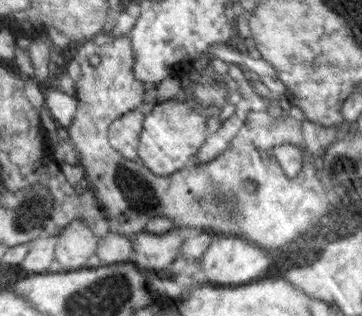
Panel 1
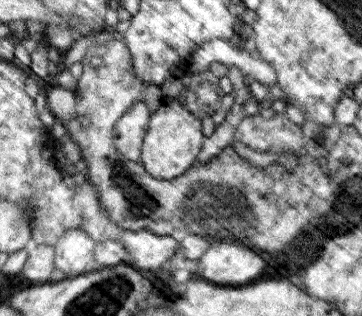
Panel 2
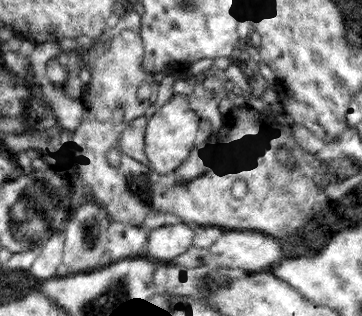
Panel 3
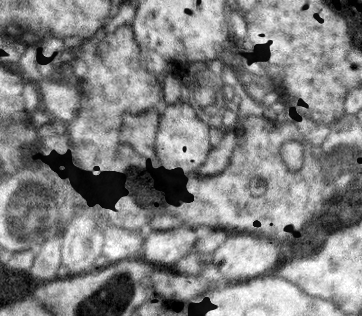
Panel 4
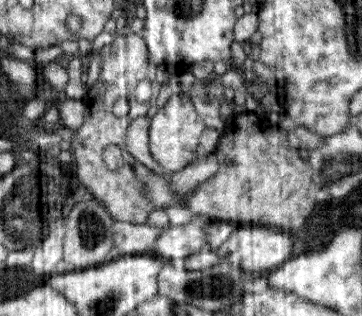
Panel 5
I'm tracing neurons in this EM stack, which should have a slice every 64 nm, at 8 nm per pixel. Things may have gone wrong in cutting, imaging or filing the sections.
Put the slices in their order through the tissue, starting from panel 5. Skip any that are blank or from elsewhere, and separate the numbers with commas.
5, 3, 4, 1, 2

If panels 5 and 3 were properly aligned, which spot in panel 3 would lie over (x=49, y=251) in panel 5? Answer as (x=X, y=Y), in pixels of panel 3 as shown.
(x=52, y=253)

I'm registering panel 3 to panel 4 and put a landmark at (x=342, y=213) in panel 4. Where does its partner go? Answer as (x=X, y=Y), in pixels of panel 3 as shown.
(x=341, y=217)

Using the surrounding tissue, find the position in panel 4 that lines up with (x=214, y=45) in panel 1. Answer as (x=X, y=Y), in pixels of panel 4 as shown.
(x=210, y=45)

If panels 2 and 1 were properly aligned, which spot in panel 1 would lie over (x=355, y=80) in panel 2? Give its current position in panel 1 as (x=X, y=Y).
(x=359, y=80)

